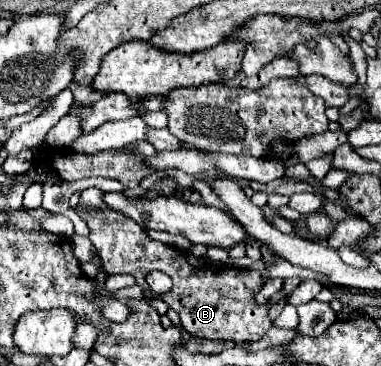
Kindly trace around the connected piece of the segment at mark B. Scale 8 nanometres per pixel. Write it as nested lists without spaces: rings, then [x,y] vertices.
[[[101,189],[81,191],[77,213],[87,223],[89,239],[99,251],[103,269],[107,273],[129,273],[145,291],[145,275],[153,269],[159,269],[173,279],[171,291],[158,297],[179,313],[185,331],[191,331],[193,335],[205,339],[233,341],[259,341],[263,333],[269,331],[269,309],[271,305],[281,303],[285,299],[285,293],[279,291],[277,295],[273,295],[271,301],[257,303],[255,293],[261,291],[263,285],[263,277],[259,271],[239,269],[227,263],[215,263],[207,257],[195,257],[191,251],[169,247],[149,239],[143,227],[139,227],[133,219],[127,219],[127,215],[119,211],[107,211],[107,207],[103,207]]]

